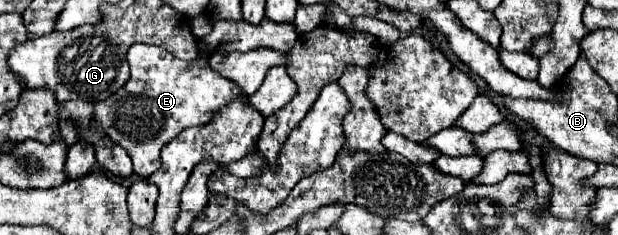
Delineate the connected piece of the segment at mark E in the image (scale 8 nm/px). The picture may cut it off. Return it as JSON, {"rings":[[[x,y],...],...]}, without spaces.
{"rings":[[[134,43],[126,55],[130,63],[130,81],[116,91],[110,99],[94,103],[94,119],[102,125],[104,133],[120,143],[132,163],[134,173],[150,177],[160,167],[160,149],[188,127],[200,127],[212,121],[212,113],[230,105],[232,101],[248,103],[248,97],[236,83],[220,77],[210,69],[206,57],[182,61],[162,47]]]}

